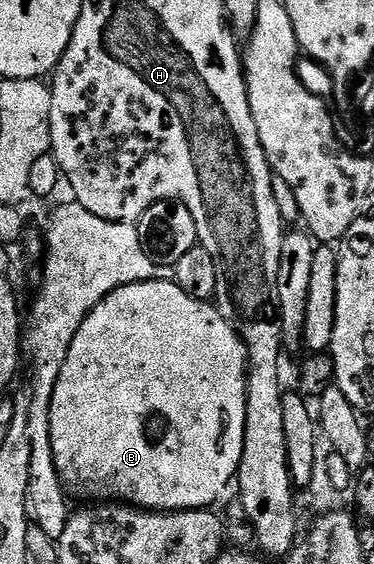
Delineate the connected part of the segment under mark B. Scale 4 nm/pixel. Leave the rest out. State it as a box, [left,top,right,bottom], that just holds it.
[52,280,248,512]

